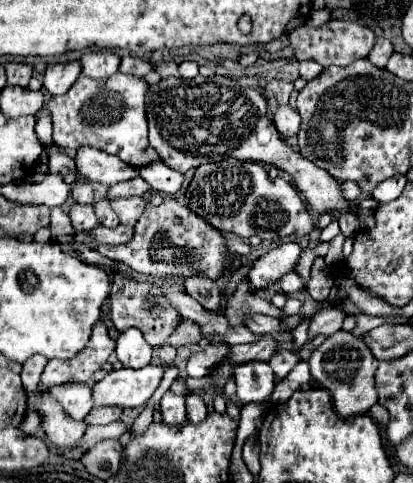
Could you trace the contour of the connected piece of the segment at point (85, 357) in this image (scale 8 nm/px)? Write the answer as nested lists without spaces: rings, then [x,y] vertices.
[[[102,321],[94,323],[88,347],[76,355],[76,359],[50,359],[44,373],[42,373],[42,385],[44,387],[56,387],[64,383],[86,383],[92,373],[96,373],[102,363],[108,361],[110,353],[114,351],[116,341],[108,337],[106,325]]]

